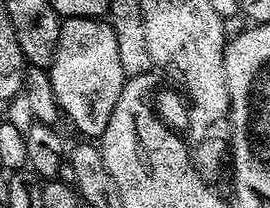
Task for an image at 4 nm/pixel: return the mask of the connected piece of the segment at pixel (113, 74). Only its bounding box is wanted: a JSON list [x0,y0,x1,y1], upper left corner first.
[48,16,128,138]

